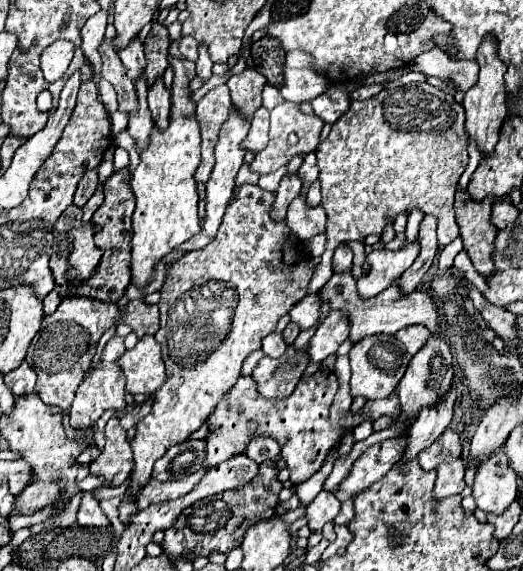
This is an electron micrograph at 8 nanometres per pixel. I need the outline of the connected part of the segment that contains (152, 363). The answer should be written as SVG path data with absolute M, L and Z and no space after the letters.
M143 336L133 350L127 350L119 358L119 366L127 378L127 392L131 394L151 396L167 380L161 346L153 336Z

